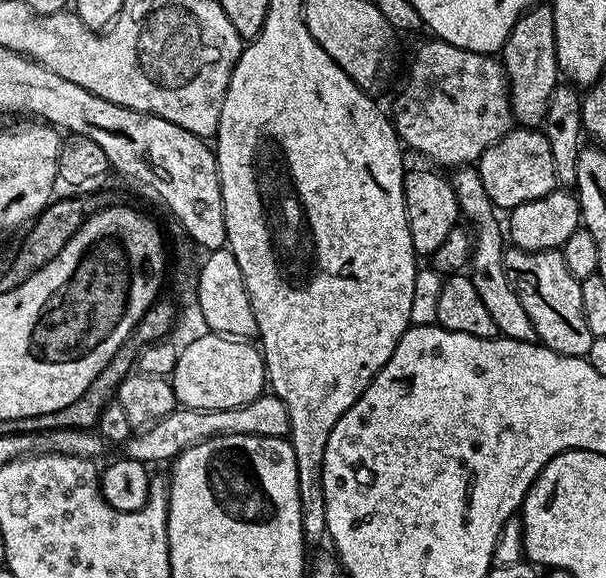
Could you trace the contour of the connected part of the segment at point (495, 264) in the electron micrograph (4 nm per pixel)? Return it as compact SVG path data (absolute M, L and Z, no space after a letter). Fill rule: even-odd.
M456 169L453 174L453 185L455 194L459 197L460 215L472 227L479 226L479 231L476 229L473 234L473 249L469 263L469 277L473 288L477 288L477 293L480 294L481 301L485 304L485 309L489 311L489 316L493 316L493 324L497 324L499 334L502 337L512 338L518 342L536 341L533 320L529 320L529 315L525 312L525 308L521 308L521 300L517 300L517 292L513 292L513 288L507 279L507 274L503 271L505 234L501 229L501 222L495 219L497 207L492 204L485 192L485 188L479 179L478 169Z

